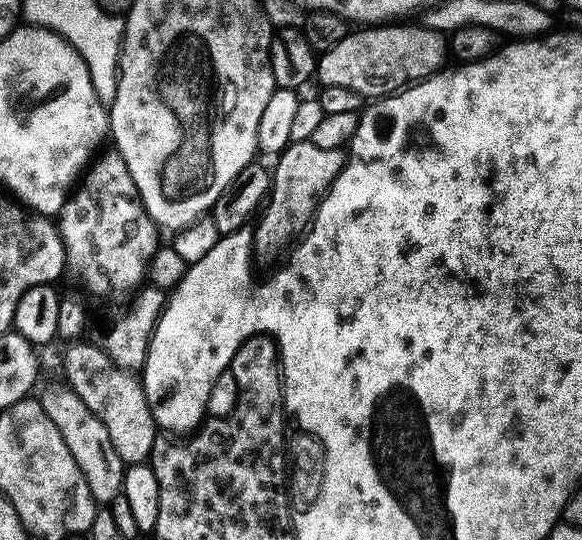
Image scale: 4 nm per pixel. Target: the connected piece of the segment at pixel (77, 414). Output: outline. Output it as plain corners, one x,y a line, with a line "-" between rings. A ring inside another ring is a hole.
70,387
63,388
39,394
39,403
46,415
50,415
54,427
58,427
58,435
62,435
66,447
70,447
70,455
74,455
74,463
78,463
92,498
98,503
111,503
124,488
124,460
118,451
114,451
114,443
110,443
110,431
106,431
102,419
98,419
91,404

